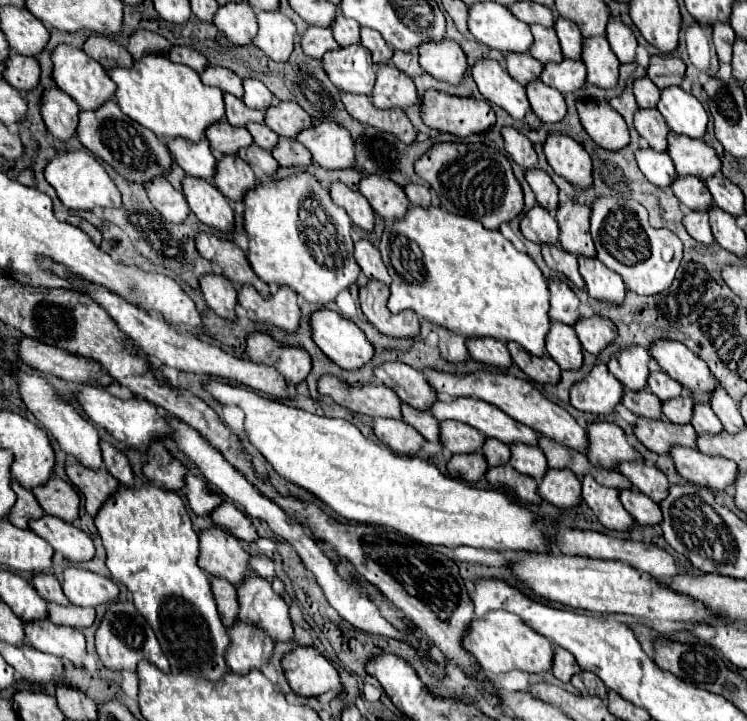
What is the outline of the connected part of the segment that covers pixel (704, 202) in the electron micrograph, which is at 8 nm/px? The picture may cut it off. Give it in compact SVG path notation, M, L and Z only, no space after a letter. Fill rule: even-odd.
M677 176L671 182L671 190L689 210L709 210L709 204L713 204L709 190L697 176Z

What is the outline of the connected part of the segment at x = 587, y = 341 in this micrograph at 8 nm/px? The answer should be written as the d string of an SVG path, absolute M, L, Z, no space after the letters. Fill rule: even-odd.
M593 314L591 318L581 316L573 328L577 332L577 338L579 338L583 350L587 350L591 354L599 354L599 350L605 348L607 344L611 344L611 340L617 334L615 324L609 318L603 318L597 314Z

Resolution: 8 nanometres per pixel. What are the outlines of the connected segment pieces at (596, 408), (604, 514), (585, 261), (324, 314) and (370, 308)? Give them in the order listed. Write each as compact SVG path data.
M595 362L591 372L571 386L569 402L581 412L607 416L621 402L623 384L607 370L603 362Z
M593 476L581 478L581 490L583 490L583 500L597 514L597 518L605 528L629 530L635 524L635 520L625 512L617 490L601 486L599 482L593 480Z
M577 256L577 260L579 260L579 272L585 280L585 288L587 288L591 298L609 300L609 302L621 302L623 300L625 284L617 272L609 270L597 258Z
M333 310L313 312L311 336L321 352L343 370L357 370L373 356L373 346L361 328Z
M371 280L365 286L359 286L359 302L367 320L383 334L393 338L415 338L419 334L419 318L415 312L391 314L387 310L389 286L377 280Z

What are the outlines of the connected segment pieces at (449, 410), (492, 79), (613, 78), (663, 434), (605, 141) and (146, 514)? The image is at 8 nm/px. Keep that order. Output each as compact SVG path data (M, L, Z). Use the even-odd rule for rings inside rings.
M455 398L451 402L435 400L429 412L439 422L457 420L457 422L469 424L471 428L477 428L483 436L497 438L505 444L527 442L537 446L537 434L533 430L515 422L499 408L493 408L491 404L485 404L483 400L477 400L477 398Z
M477 60L473 66L473 78L479 92L489 102L505 108L515 120L521 120L531 110L525 88L513 80L497 60Z
M603 36L583 38L581 60L587 66L587 82L599 88L613 88L619 80L619 60Z
M637 418L633 426L633 434L645 448L657 454L667 454L673 444L681 446L695 446L695 430L691 424L673 424L669 420L651 420L651 418Z
M583 100L577 102L577 112L585 132L597 144L601 144L601 148L609 148L609 150L625 148L625 144L629 142L625 120L607 102Z
M147 482L139 488L119 486L117 492L111 494L109 500L97 512L95 526L107 550L105 564L111 576L117 582L123 582L127 590L133 594L133 602L155 630L157 640L165 656L169 658L171 670L191 676L203 676L209 680L219 680L221 676L225 676L227 674L225 650L229 646L229 636L227 628L219 620L217 606L209 588L209 578L197 566L199 538L191 526L191 518L187 514L183 498L177 492L171 492L155 482Z

